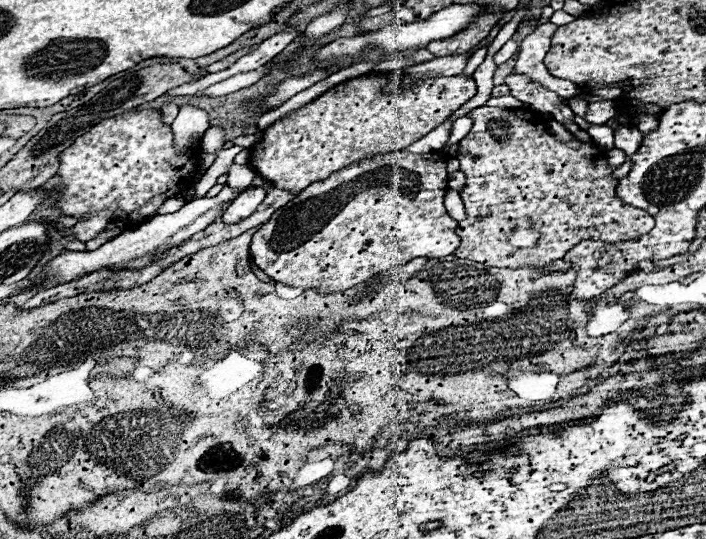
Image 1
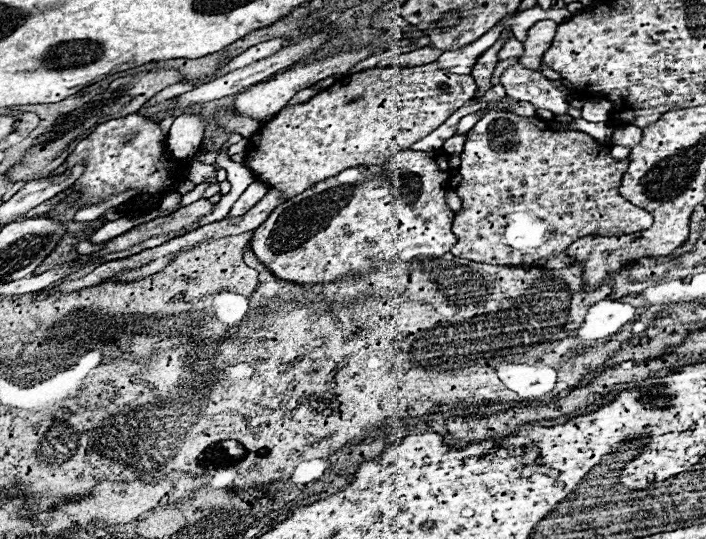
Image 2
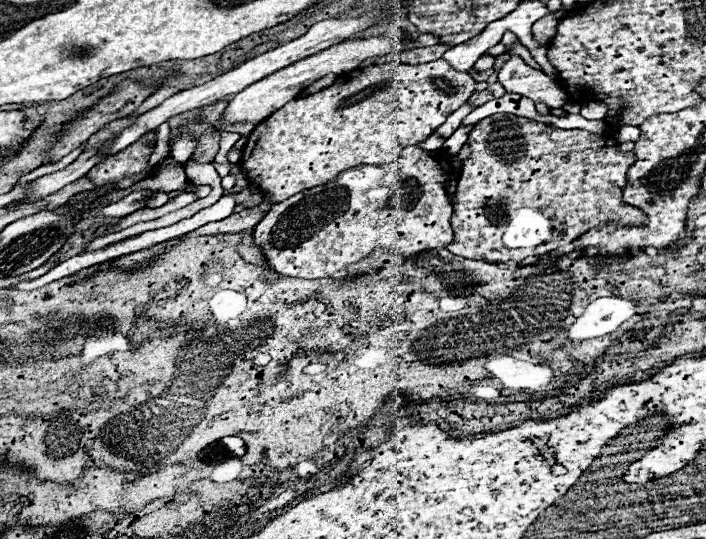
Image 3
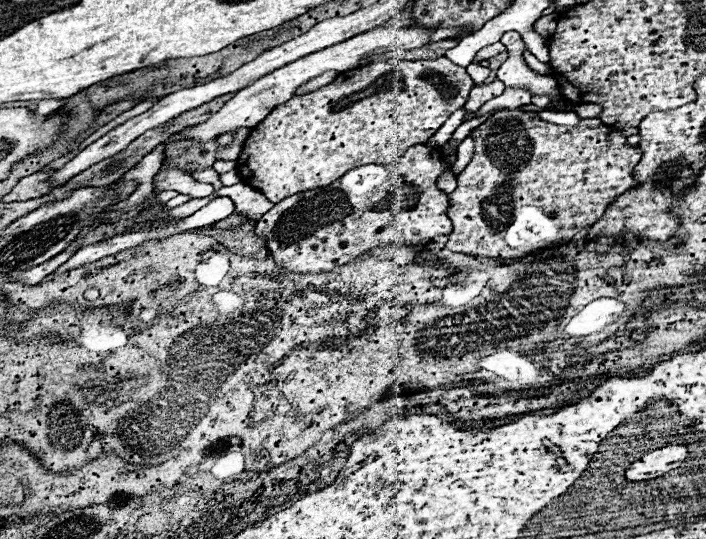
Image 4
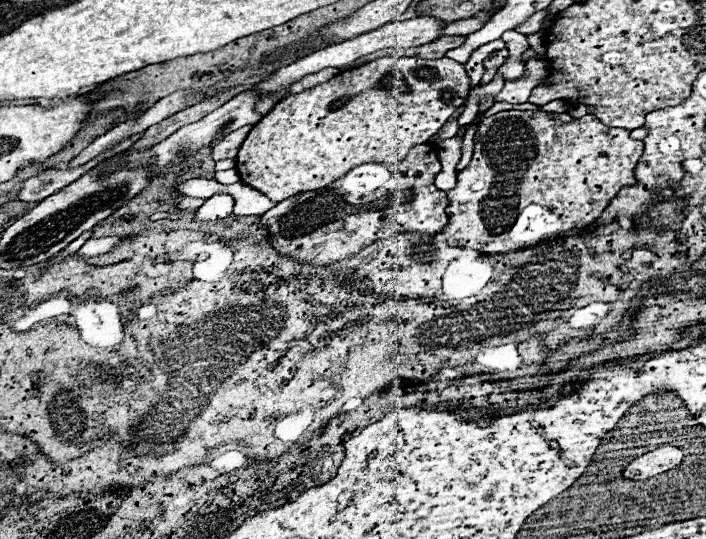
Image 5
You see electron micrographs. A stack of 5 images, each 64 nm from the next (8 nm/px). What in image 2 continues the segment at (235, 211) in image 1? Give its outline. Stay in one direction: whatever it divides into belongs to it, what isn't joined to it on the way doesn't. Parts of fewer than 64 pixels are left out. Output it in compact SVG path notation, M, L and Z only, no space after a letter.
M254 182L254 184L250 184L246 190L244 190L244 194L234 202L234 206L230 208L230 214L228 214L228 218L236 218L236 216L244 216L250 208L254 208L262 198L264 198L264 194L268 192L268 186L264 186L264 184L260 184L260 182Z

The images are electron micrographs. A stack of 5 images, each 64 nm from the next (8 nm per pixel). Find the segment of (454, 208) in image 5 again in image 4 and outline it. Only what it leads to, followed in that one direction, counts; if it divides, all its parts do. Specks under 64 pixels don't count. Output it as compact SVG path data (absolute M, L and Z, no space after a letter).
M500 110L484 124L472 130L476 152L470 164L458 174L458 188L448 194L452 220L452 234L448 236L448 250L466 256L516 260L552 244L564 244L592 224L596 224L608 206L636 182L632 170L640 162L640 148L628 146L620 130L604 126L600 120L584 118L578 126L564 128L534 118L532 112Z

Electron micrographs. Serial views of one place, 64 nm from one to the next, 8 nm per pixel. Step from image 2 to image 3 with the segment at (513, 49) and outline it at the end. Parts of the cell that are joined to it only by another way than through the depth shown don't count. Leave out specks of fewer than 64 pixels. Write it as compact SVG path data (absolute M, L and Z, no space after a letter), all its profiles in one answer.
M516 44L512 48L507 48L506 53L510 55L517 55L521 57L528 65L537 70L541 70L540 66L536 63L529 50L521 44Z

